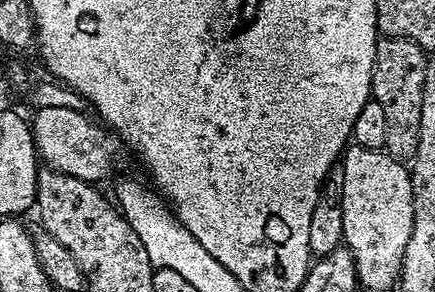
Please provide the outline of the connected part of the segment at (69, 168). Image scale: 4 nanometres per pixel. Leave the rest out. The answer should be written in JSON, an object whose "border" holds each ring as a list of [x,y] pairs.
{"border":[[[39,107],[34,113],[34,119],[32,118],[32,146],[39,160],[49,170],[59,171],[95,185],[101,184],[101,179],[106,179],[113,173],[114,162],[117,161],[118,154],[124,151],[122,140],[113,130],[107,129],[101,122],[95,121],[93,118],[90,120],[89,114],[72,109]]]}

